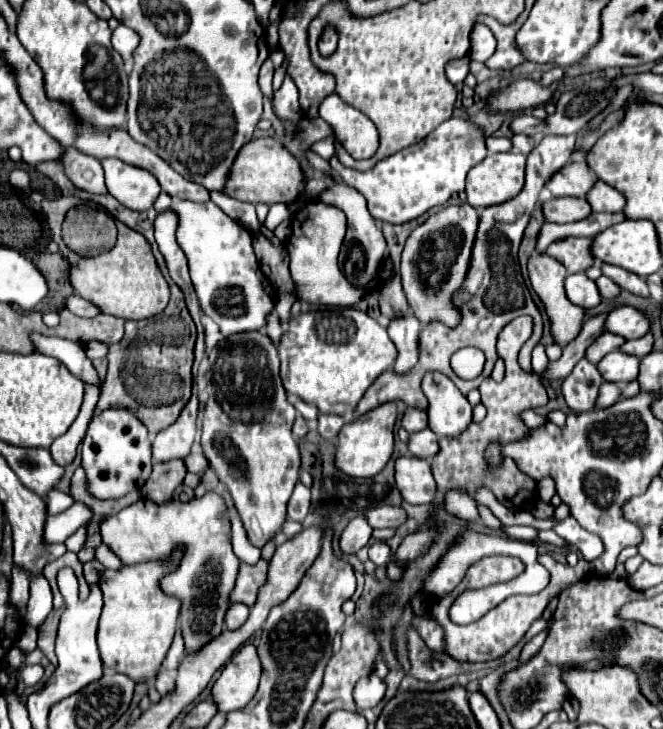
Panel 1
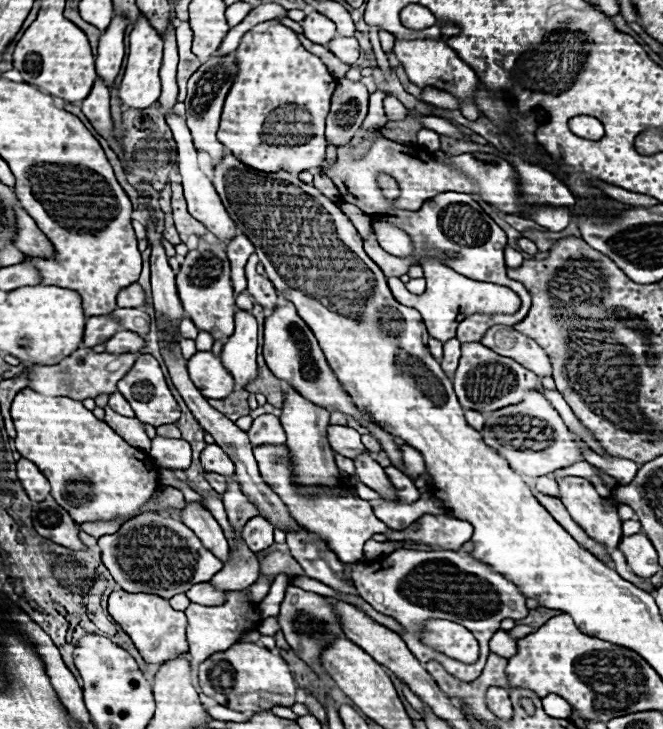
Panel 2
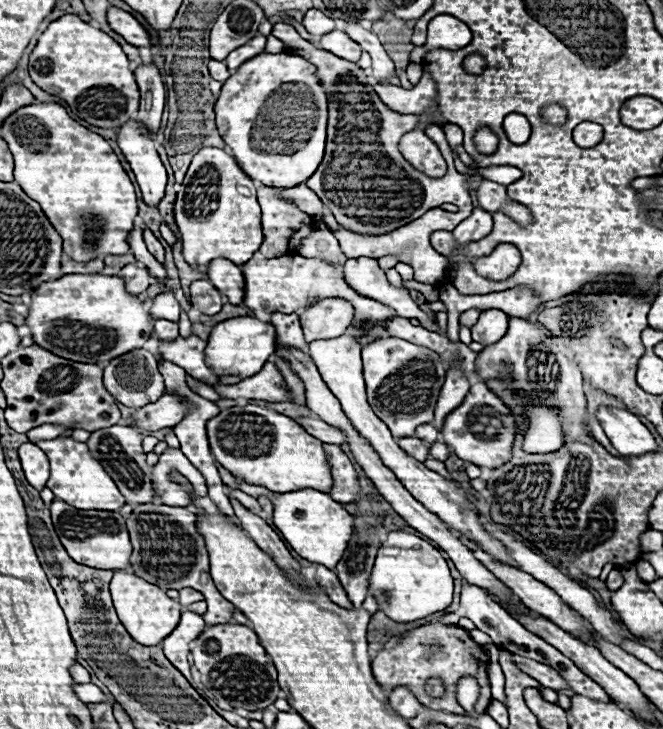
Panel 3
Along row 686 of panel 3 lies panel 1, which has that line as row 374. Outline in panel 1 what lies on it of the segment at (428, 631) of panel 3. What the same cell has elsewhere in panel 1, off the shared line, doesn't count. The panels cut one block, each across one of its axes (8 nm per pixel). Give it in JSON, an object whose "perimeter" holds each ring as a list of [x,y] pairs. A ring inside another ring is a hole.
{"perimeter":[[[574,134],[572,136],[546,136],[546,138],[542,138],[538,142],[538,146],[528,156],[528,162],[526,162],[526,184],[524,184],[522,192],[516,198],[512,198],[512,200],[508,200],[504,204],[490,206],[490,208],[482,210],[480,226],[478,226],[478,234],[476,234],[476,244],[474,244],[474,250],[472,250],[472,264],[470,264],[470,270],[468,270],[468,276],[464,280],[462,290],[454,298],[454,302],[460,306],[460,310],[464,314],[462,324],[458,328],[454,328],[454,330],[448,330],[442,324],[428,324],[420,332],[420,360],[418,360],[418,364],[406,376],[398,376],[392,370],[384,372],[368,388],[368,392],[364,394],[360,404],[356,406],[354,420],[360,418],[362,414],[366,414],[368,410],[374,410],[380,404],[392,402],[392,400],[406,400],[406,406],[424,410],[424,394],[422,394],[420,382],[422,382],[422,376],[426,372],[430,372],[430,370],[438,370],[438,372],[446,374],[458,386],[458,390],[462,394],[468,394],[470,390],[478,388],[480,382],[490,376],[490,372],[494,368],[494,362],[498,358],[498,354],[496,354],[498,332],[510,320],[514,320],[518,316],[528,315],[532,316],[532,320],[534,320],[532,338],[528,338],[528,342],[524,343],[518,355],[518,362],[522,369],[526,370],[526,372],[532,372],[531,353],[538,342],[540,342],[540,338],[542,338],[542,314],[536,308],[530,292],[526,290],[524,278],[520,274],[518,246],[520,246],[522,234],[524,234],[524,230],[528,226],[530,212],[534,210],[534,206],[538,202],[540,190],[544,188],[548,178],[552,178],[552,174],[556,174],[562,166],[568,164],[570,154],[574,150],[574,142],[576,142]],[[464,346],[476,346],[476,348],[480,348],[486,354],[484,372],[476,380],[470,380],[470,382],[458,378],[454,374],[454,370],[450,368],[450,356],[456,350],[464,348]]]}

